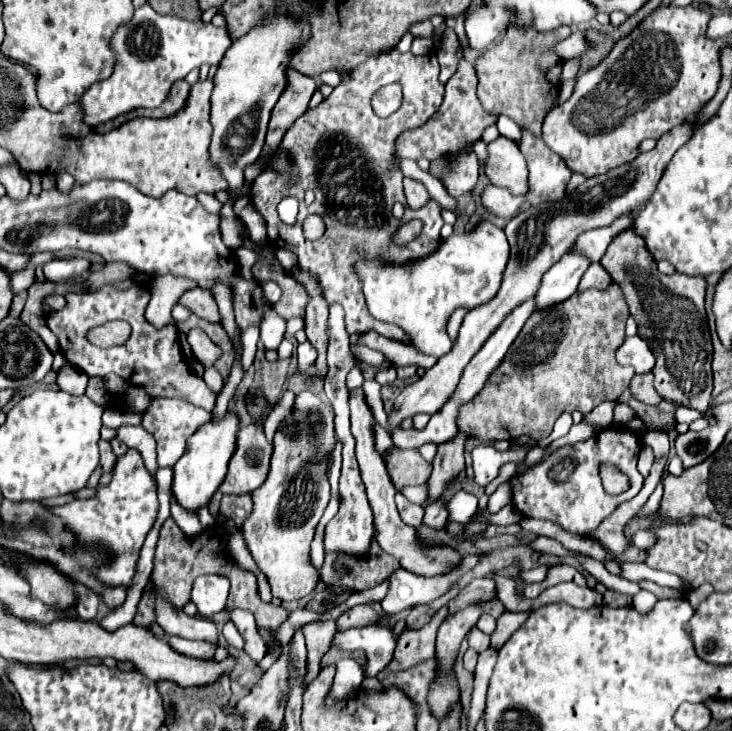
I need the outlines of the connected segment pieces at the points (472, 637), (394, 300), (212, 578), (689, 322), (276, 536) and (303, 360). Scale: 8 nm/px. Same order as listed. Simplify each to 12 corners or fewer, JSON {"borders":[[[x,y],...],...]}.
{"borders":[[[477,626],[469,630],[467,642],[475,652],[489,648],[489,636]],[[489,220],[405,264],[355,262],[371,316],[421,354],[497,294],[509,258]],[[219,574],[195,580],[191,602],[209,618],[227,606],[229,580]],[[627,228],[601,266],[657,358],[655,390],[705,412],[705,278],[661,274]],[[297,394],[241,526],[279,600],[317,584],[309,544],[331,498],[325,394]],[[309,340],[297,346],[299,370],[317,360],[317,348]]]}

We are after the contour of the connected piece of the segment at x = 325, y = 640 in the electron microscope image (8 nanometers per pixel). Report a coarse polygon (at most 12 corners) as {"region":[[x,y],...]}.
{"region":[[335,620],[303,626],[309,652],[309,680],[319,674],[321,658],[333,640]]}

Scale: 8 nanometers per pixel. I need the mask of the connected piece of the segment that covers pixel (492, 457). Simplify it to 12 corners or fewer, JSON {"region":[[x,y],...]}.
{"region":[[525,448],[473,452],[475,484],[487,486],[509,460],[525,458]]}

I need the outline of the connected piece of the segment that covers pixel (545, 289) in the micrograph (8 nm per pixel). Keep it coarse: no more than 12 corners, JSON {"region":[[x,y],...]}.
{"region":[[565,254],[541,278],[535,312],[575,294],[589,260]]}

